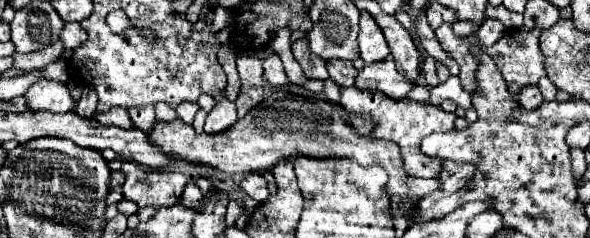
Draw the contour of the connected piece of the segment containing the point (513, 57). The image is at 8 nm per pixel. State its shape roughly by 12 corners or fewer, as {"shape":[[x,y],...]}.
{"shape":[[508,29],[482,47],[510,93],[546,75],[542,29]]}

